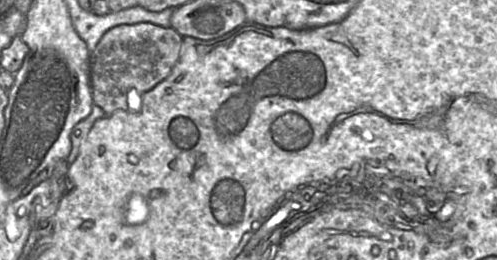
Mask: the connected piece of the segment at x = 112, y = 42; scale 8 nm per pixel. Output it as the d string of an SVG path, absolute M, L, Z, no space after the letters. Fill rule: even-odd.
M141 22L109 29L90 53L90 78L93 103L106 115L118 110L136 111L142 94L165 79L179 59L182 36L172 27Z

